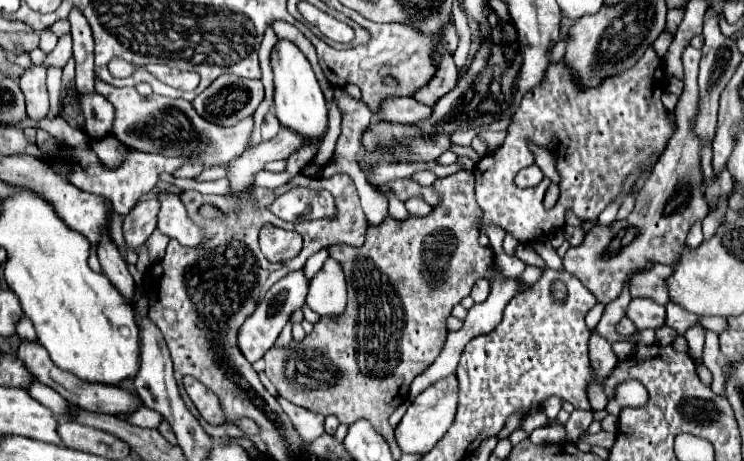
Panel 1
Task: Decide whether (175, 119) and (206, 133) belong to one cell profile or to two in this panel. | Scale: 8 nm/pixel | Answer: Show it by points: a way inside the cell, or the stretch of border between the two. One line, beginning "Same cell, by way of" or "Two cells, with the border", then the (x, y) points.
Same cell, by way of (204, 134)

